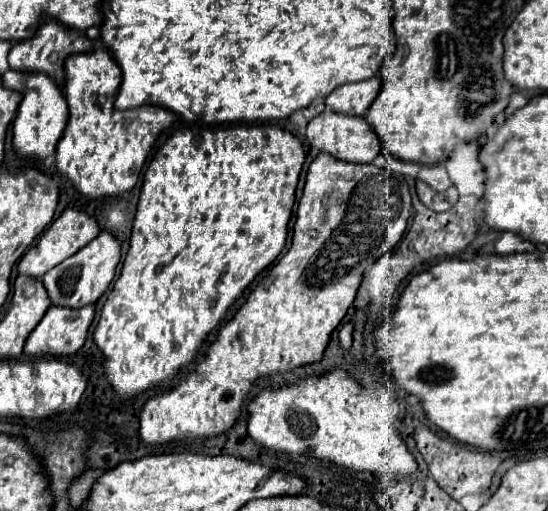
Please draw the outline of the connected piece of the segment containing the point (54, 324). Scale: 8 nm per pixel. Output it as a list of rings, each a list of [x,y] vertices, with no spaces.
[[[95,305],[83,309],[49,307],[25,343],[27,357],[67,357],[79,351],[95,317]]]

